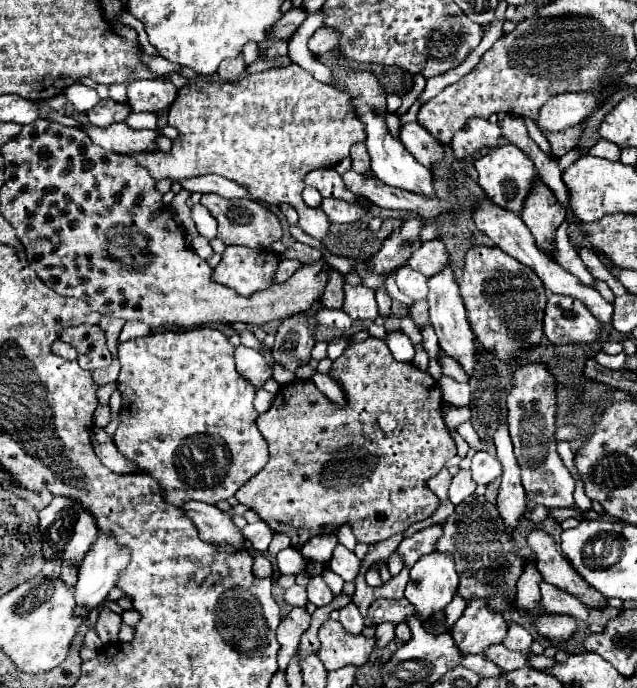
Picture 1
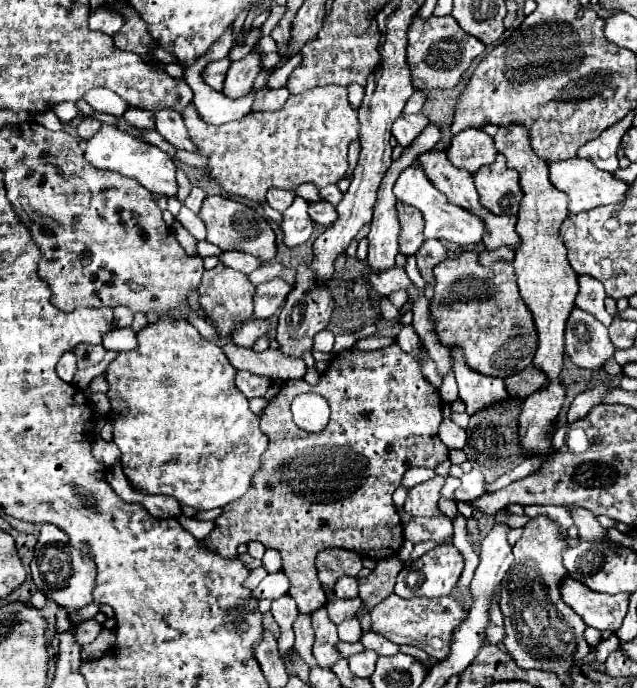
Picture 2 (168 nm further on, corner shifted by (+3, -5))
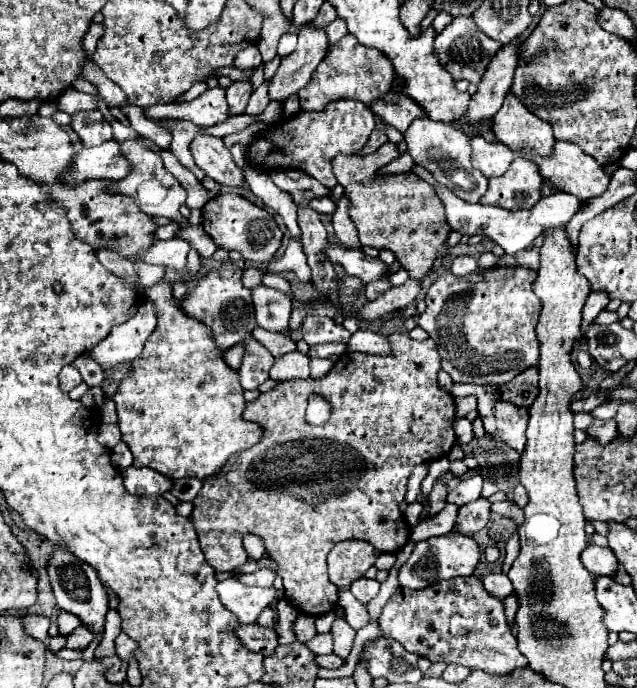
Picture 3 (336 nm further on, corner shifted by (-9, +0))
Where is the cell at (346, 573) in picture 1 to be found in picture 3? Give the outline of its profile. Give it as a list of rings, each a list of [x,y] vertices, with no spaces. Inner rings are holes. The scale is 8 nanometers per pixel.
[[[360,578],[356,582],[352,582],[350,592],[356,596],[358,602],[368,604],[380,590],[380,582],[378,580],[368,580],[368,578]]]

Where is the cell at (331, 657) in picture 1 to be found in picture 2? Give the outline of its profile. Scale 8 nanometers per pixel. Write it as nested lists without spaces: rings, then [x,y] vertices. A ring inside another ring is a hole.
[[[324,607],[312,613],[312,629],[316,633],[314,647],[312,647],[314,657],[319,667],[329,668],[340,659],[340,653],[336,649],[336,641],[338,641],[336,625],[328,619]]]

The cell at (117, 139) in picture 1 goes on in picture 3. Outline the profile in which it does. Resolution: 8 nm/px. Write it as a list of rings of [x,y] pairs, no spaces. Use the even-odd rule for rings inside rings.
[[[104,142],[92,148],[80,148],[74,156],[74,164],[64,174],[64,182],[70,186],[84,182],[86,178],[114,178],[122,180],[132,170],[132,164],[120,154],[120,142]]]

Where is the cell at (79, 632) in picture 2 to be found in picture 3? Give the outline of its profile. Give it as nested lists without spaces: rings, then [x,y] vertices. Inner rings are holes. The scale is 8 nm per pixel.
[[[80,624],[80,626],[68,636],[66,648],[70,648],[70,650],[84,650],[84,648],[88,648],[88,644],[90,644],[92,640],[94,640],[94,632],[92,632],[88,626]]]

